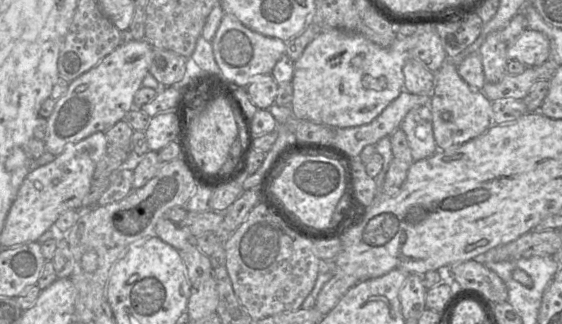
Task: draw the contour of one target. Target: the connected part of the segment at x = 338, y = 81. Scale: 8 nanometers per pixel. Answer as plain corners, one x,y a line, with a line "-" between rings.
328,29
307,45
302,55
294,62
291,81
293,99
290,108
300,120
339,128
361,126
374,120
404,90
405,63
411,59
422,63
432,72
437,72
447,60
441,39
435,31
412,36
397,35
389,47
381,47
355,31

